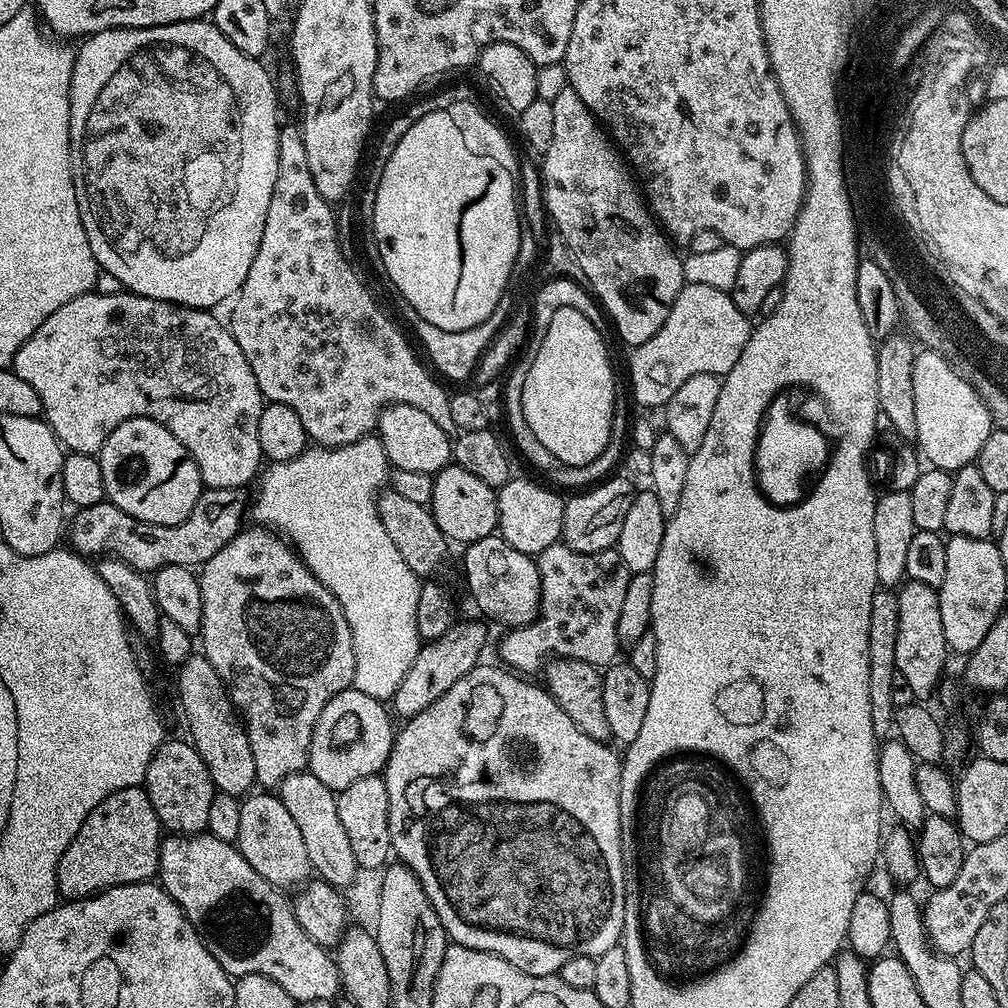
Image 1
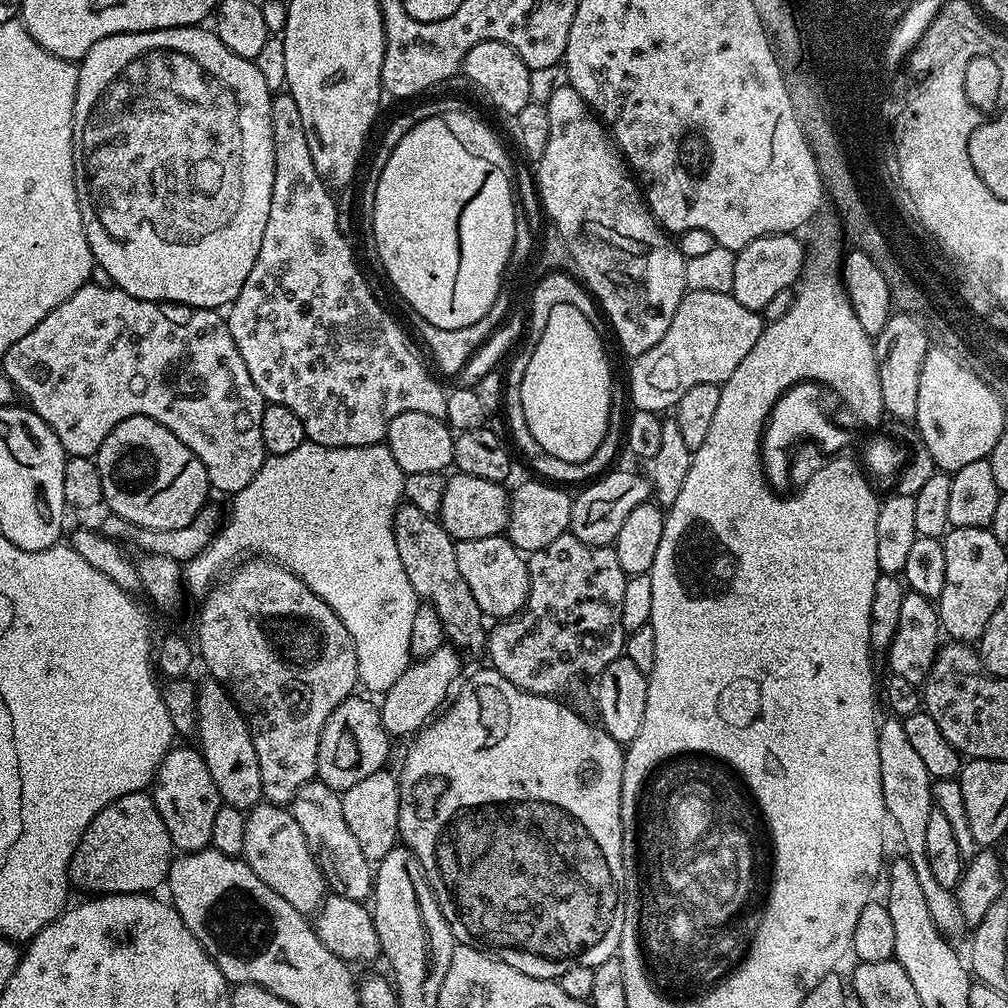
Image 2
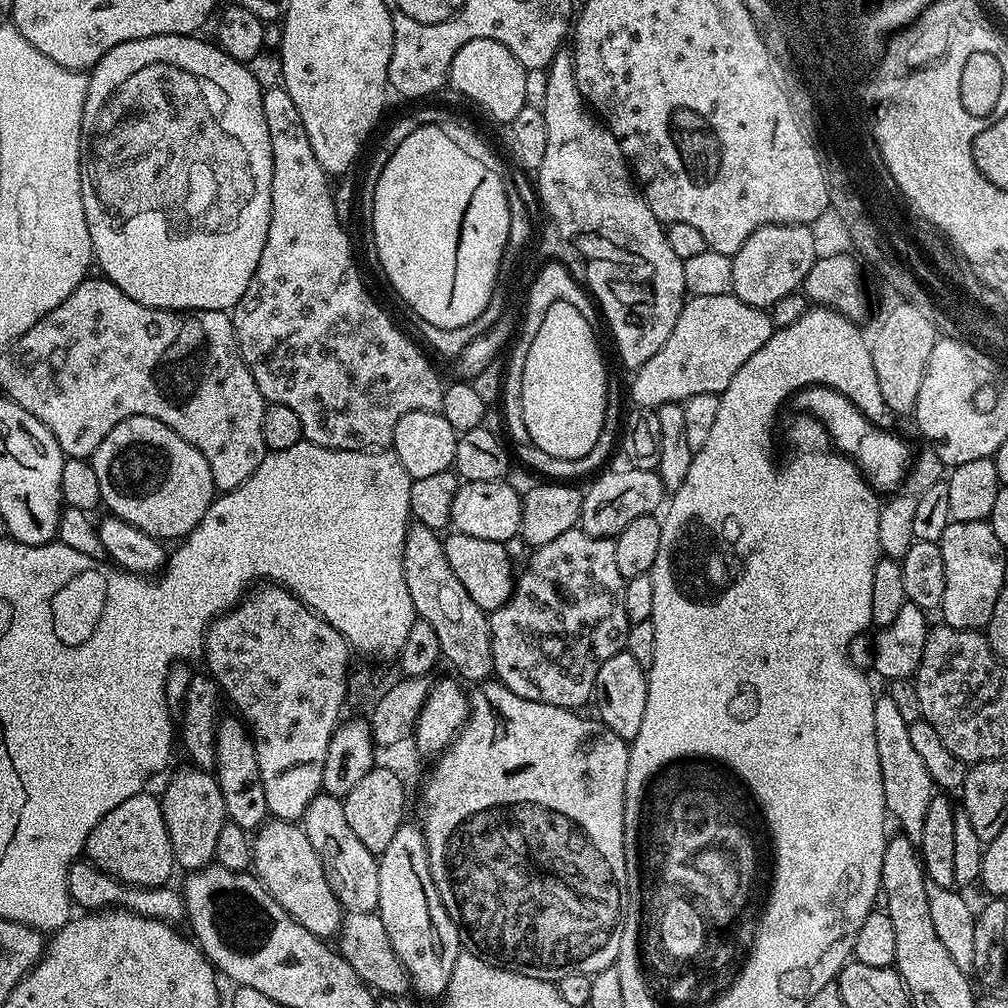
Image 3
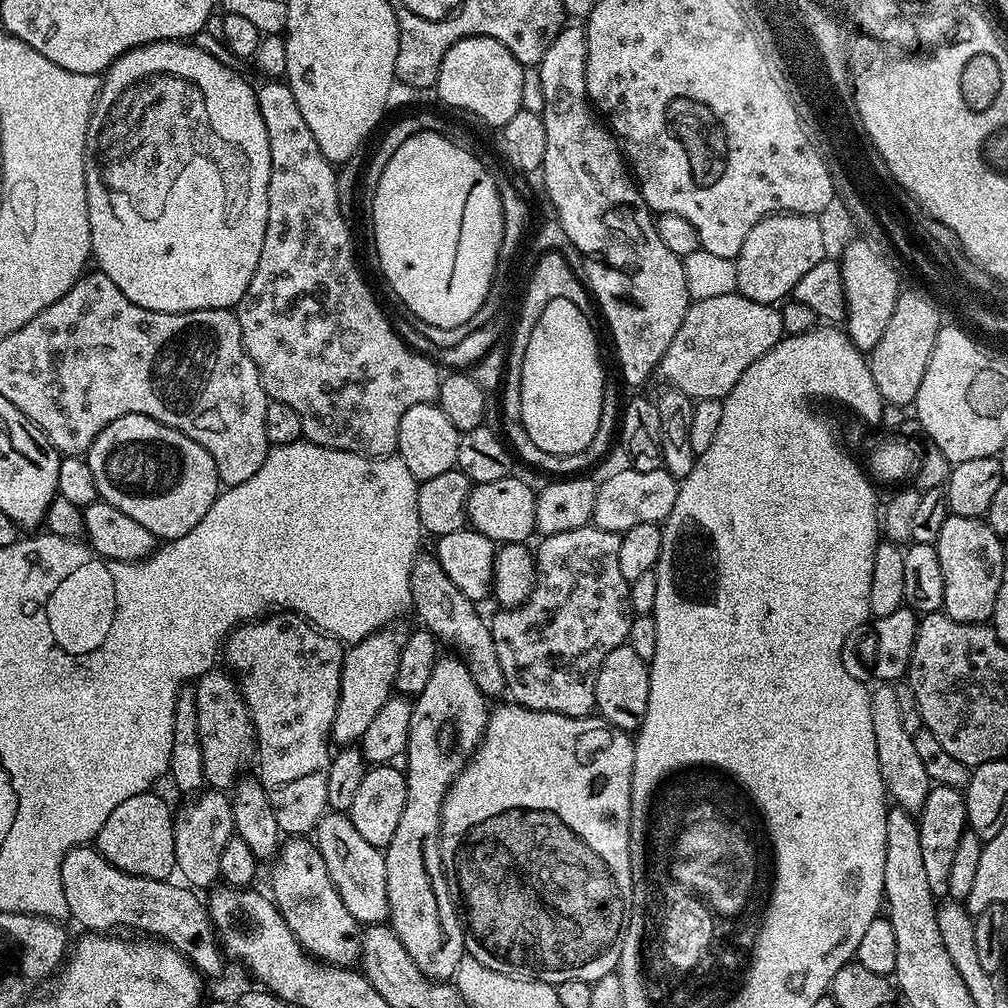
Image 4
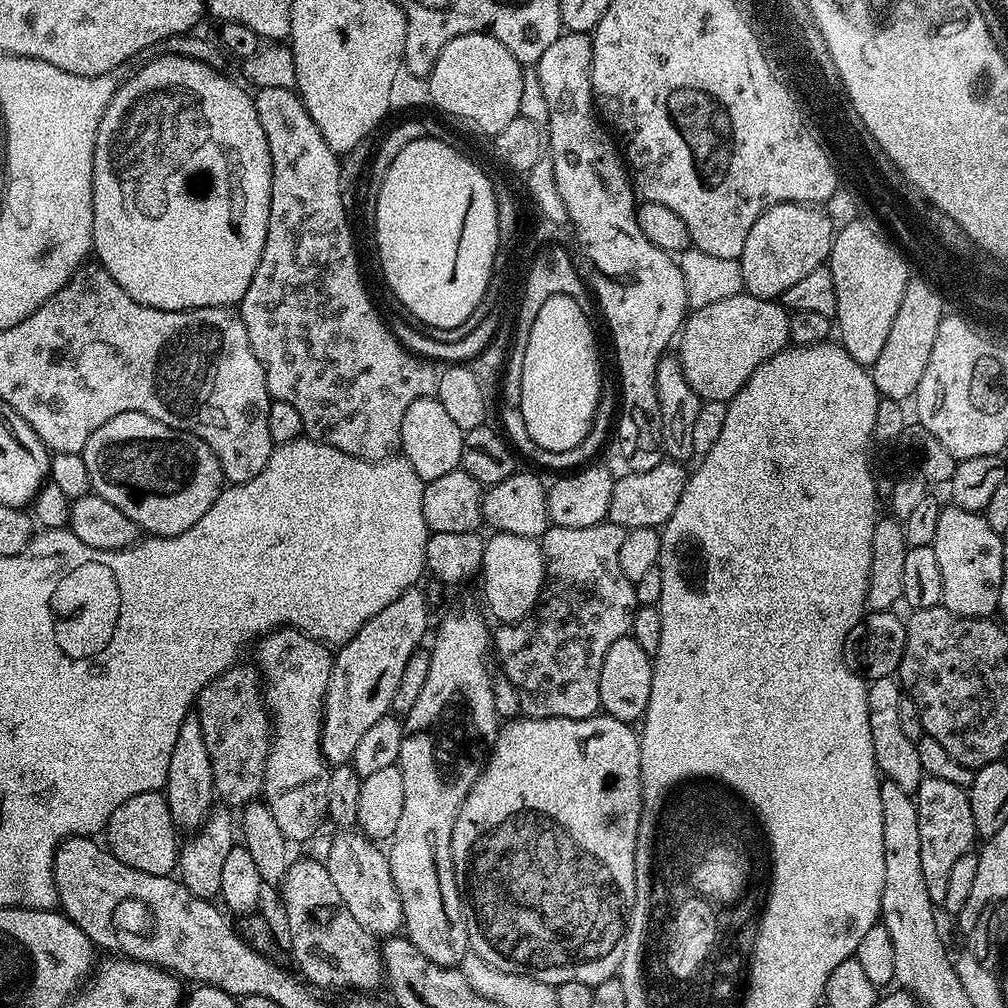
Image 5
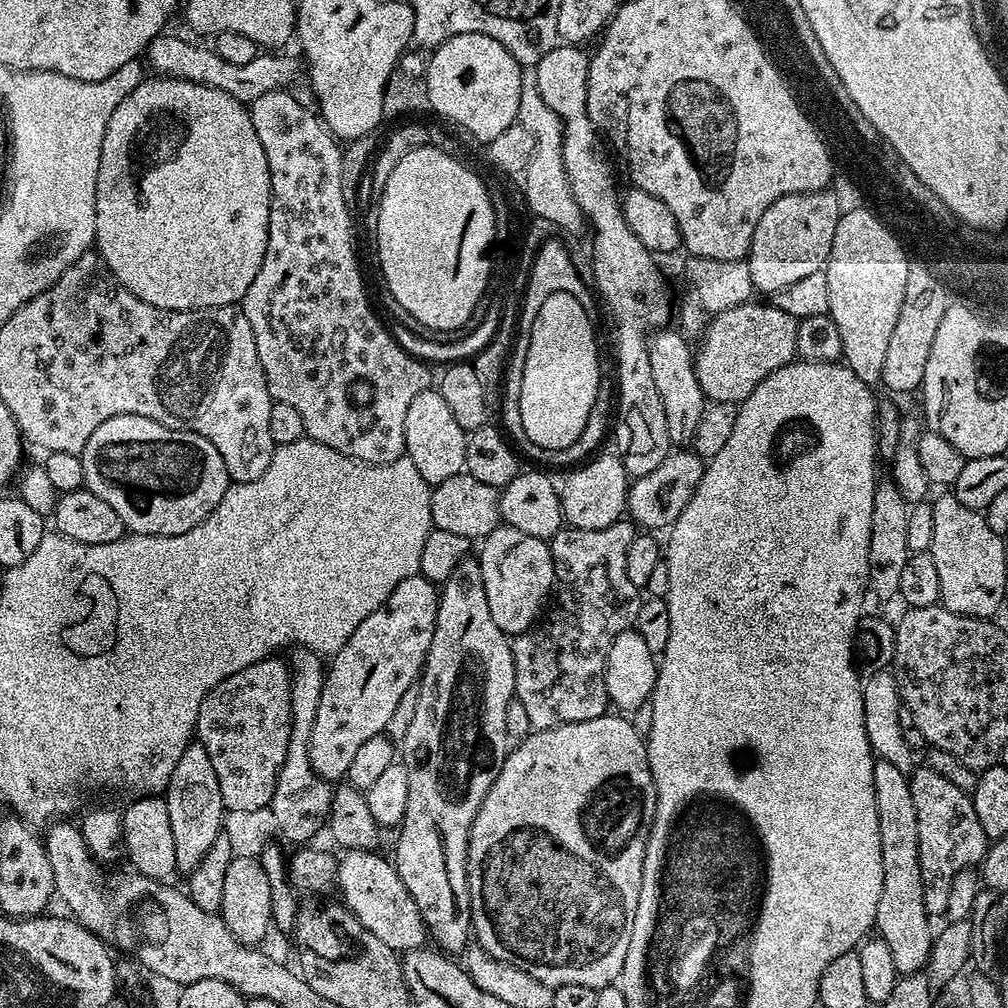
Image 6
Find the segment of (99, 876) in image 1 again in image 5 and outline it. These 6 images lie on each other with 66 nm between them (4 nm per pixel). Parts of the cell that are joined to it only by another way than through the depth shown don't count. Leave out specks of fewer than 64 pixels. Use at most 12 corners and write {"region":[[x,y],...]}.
{"region":[[163,791],[134,794],[106,829],[126,866],[171,876],[178,829]]}

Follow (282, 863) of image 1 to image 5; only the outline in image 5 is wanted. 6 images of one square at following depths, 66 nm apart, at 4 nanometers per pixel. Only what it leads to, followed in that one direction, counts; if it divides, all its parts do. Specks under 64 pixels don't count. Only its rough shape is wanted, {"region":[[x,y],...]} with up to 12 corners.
{"region":[[293,859],[284,920],[299,975],[372,994],[381,945],[323,859]]}

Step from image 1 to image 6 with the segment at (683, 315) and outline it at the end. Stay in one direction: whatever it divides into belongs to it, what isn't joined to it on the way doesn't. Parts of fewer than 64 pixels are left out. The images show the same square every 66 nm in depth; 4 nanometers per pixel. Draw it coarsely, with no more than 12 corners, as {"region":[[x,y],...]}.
{"region":[[771,302],[715,313],[694,352],[711,403],[739,406],[797,359]]}

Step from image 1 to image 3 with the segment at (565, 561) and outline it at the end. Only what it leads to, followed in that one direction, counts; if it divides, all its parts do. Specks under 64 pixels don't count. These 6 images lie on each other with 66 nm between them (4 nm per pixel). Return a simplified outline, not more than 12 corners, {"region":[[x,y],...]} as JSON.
{"region":[[615,539],[535,549],[488,617],[518,698],[593,699],[629,619]]}

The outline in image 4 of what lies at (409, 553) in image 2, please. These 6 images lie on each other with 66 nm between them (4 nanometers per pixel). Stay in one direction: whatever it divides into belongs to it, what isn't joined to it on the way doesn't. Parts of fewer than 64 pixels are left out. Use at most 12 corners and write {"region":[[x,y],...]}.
{"region":[[437,562],[411,568],[412,610],[454,646],[485,699],[507,693],[491,627]]}

